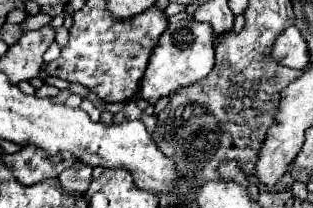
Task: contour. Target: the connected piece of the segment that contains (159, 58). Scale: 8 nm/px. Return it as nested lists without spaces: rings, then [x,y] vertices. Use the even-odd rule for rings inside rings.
[[[179,21],[179,23],[169,23],[165,33],[161,35],[159,43],[155,45],[149,65],[145,69],[145,75],[141,79],[141,99],[149,101],[155,105],[155,101],[163,95],[173,93],[175,89],[187,87],[195,81],[205,79],[213,65],[215,65],[215,49],[211,45],[211,25],[207,23],[197,23],[197,21]]]

